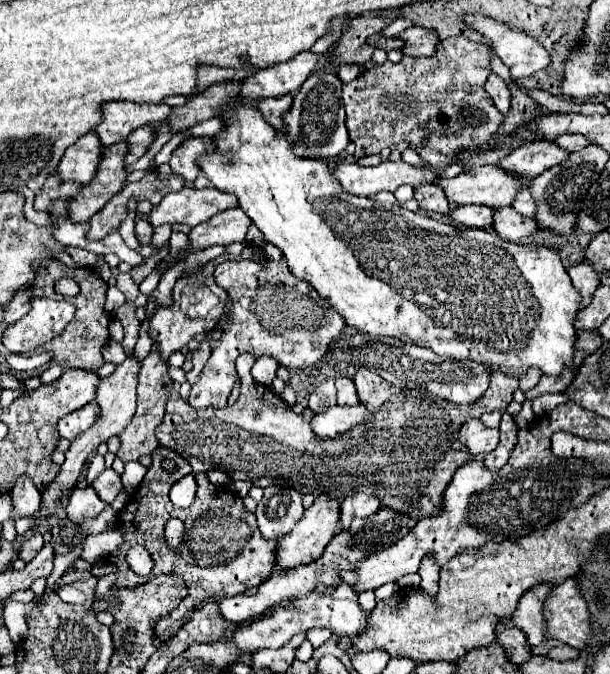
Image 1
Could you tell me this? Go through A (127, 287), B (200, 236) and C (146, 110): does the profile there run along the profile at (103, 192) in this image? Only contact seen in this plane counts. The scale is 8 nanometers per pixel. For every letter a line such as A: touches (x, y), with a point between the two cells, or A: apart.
A: apart
B: apart
C: touches (113, 143)

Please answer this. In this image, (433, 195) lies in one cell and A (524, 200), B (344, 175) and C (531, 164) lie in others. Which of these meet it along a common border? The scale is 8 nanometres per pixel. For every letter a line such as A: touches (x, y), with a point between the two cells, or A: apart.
A: apart
B: touches (423, 183)
C: apart

